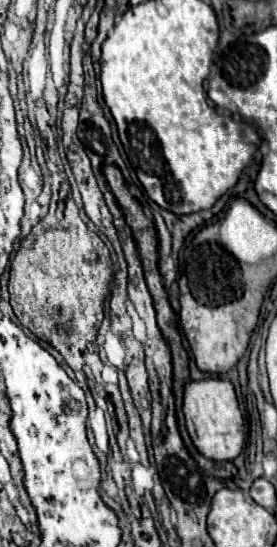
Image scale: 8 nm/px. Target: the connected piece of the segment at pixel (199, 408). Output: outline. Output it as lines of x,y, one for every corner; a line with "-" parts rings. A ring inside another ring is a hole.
208,377
202,381
190,381
184,389
184,417
188,433
198,451
214,461
232,461
244,447
244,417
238,407
234,385
228,379

